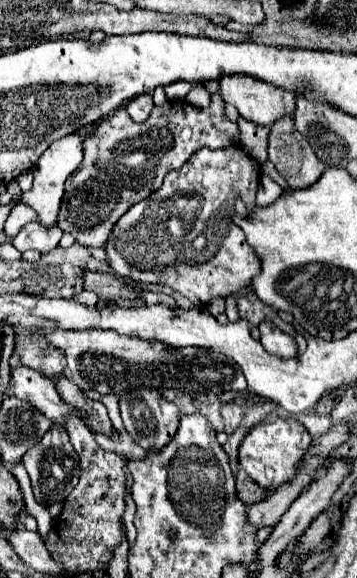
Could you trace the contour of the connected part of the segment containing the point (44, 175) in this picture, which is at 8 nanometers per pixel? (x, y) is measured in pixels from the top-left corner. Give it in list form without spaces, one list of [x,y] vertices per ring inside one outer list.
[[[84,127],[80,129],[80,133],[68,135],[60,141],[54,141],[38,159],[38,165],[34,165],[34,185],[30,191],[22,193],[20,201],[28,203],[28,205],[38,205],[38,215],[42,215],[42,225],[46,229],[50,229],[56,223],[58,211],[60,211],[60,201],[64,195],[64,181],[70,177],[70,173],[80,165],[82,161],[82,141],[86,139],[86,135],[90,135],[92,129]]]

